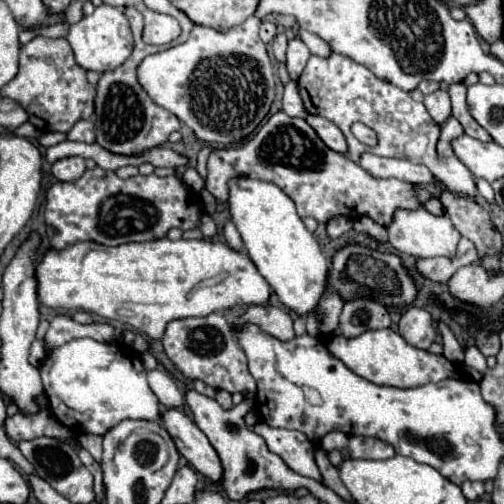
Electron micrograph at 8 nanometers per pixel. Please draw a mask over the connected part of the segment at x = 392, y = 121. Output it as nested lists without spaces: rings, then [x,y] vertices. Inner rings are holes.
[[[331,53],[331,57],[311,57],[305,71],[299,77],[299,93],[305,103],[305,109],[317,113],[329,121],[333,121],[347,137],[349,143],[349,159],[357,161],[361,153],[373,153],[381,157],[399,157],[409,159],[415,163],[425,165],[439,183],[443,183],[449,191],[473,197],[477,193],[473,173],[453,155],[453,157],[439,157],[435,151],[439,139],[439,125],[431,119],[423,103],[411,99],[409,93],[401,91],[399,87],[391,85],[375,77],[367,67],[355,63],[349,57]],[[353,123],[365,123],[377,133],[377,145],[369,147],[355,139],[351,133]]]

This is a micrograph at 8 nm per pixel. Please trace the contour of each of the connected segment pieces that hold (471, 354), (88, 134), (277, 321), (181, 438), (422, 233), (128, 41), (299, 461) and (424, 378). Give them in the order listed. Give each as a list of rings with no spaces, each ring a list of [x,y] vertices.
[[[471,345],[471,347],[467,347],[465,349],[465,361],[463,361],[467,367],[473,367],[473,369],[477,369],[479,373],[485,373],[487,371],[487,363],[485,363],[485,355],[475,347],[475,345]]]
[[[91,119],[77,121],[77,125],[73,125],[73,129],[67,133],[67,139],[71,139],[71,141],[83,141],[83,143],[95,143],[93,121]]]
[[[251,305],[245,309],[243,315],[235,317],[233,323],[235,325],[257,323],[265,333],[271,333],[281,341],[289,341],[295,337],[291,315],[285,309],[273,307],[273,305]]]
[[[169,409],[163,413],[163,423],[167,433],[173,437],[177,451],[189,461],[189,465],[211,481],[223,479],[223,467],[217,451],[209,443],[207,435],[195,425],[191,417],[187,417],[181,409]]]
[[[399,209],[395,211],[395,219],[393,223],[387,227],[389,233],[389,243],[405,255],[413,255],[413,257],[453,257],[457,243],[461,239],[459,231],[453,227],[453,223],[449,221],[447,215],[435,217],[431,213],[427,213],[425,209],[417,209],[417,211],[405,211]]]
[[[105,3],[99,5],[91,15],[83,17],[79,23],[71,25],[67,41],[73,47],[77,63],[87,71],[97,71],[97,73],[117,69],[133,51],[133,37],[125,13],[119,7],[111,7]]]
[[[257,423],[253,427],[253,431],[265,439],[269,451],[279,455],[291,471],[295,471],[303,477],[321,481],[321,473],[319,473],[319,469],[315,465],[315,457],[313,457],[315,445],[301,431],[273,429],[265,423]]]
[[[369,329],[369,333],[361,333],[361,337],[353,339],[335,335],[327,347],[351,371],[377,385],[419,387],[425,383],[439,383],[443,379],[461,379],[459,367],[453,361],[449,361],[445,355],[435,355],[425,349],[417,349],[415,345],[409,345],[393,329],[375,329],[375,331]]]

